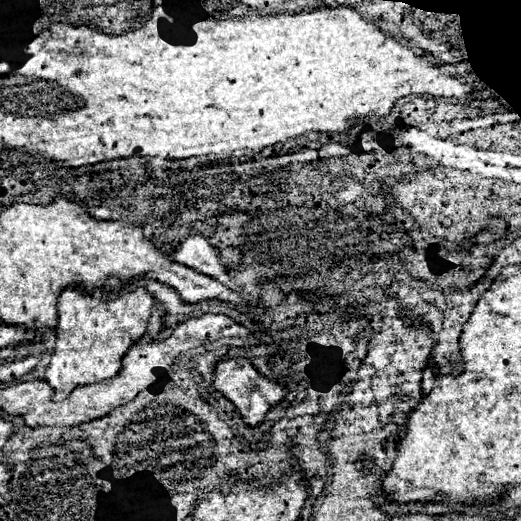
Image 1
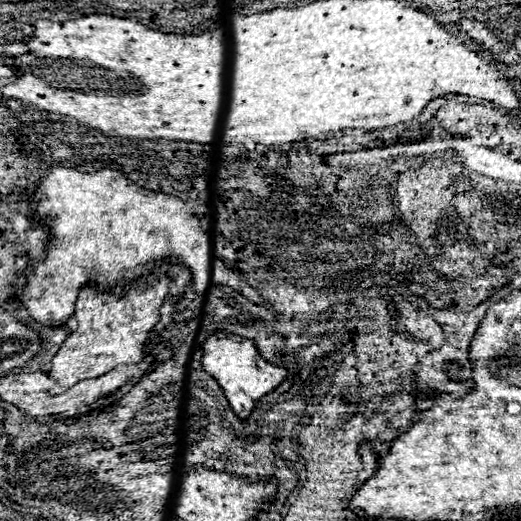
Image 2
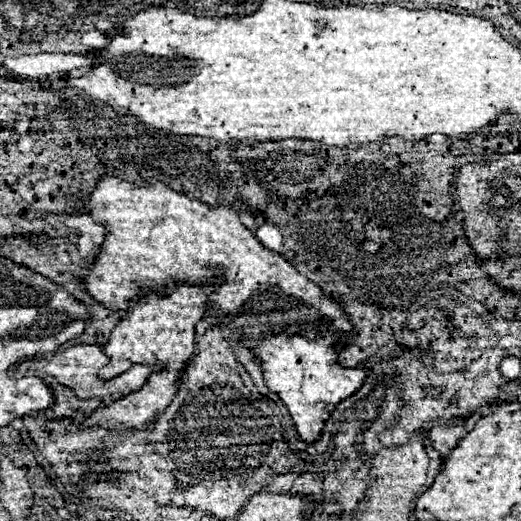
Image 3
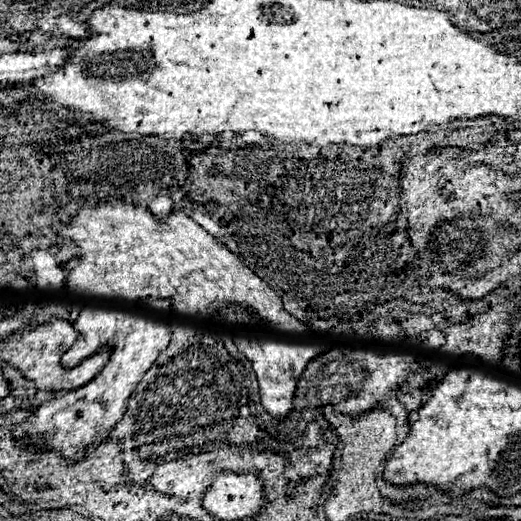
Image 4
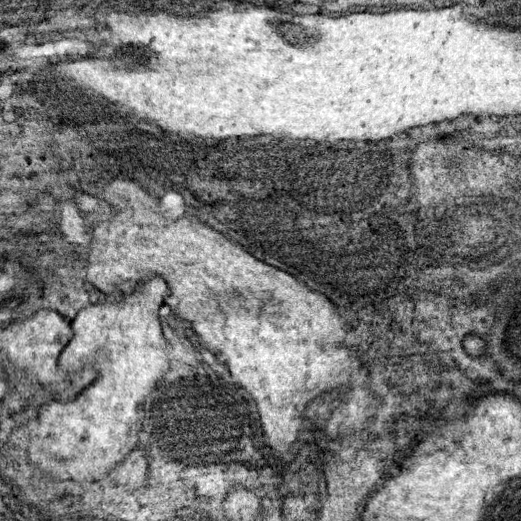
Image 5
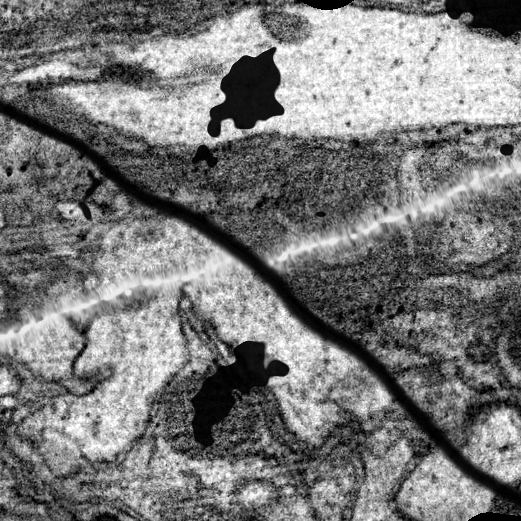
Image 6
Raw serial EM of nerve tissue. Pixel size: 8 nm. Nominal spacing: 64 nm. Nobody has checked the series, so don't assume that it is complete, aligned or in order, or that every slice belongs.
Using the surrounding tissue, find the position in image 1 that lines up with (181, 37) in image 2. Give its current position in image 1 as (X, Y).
(116, 39)

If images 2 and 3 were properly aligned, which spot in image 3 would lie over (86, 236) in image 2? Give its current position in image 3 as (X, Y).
(128, 235)

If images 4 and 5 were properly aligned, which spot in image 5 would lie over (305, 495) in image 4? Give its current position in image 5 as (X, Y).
(295, 512)

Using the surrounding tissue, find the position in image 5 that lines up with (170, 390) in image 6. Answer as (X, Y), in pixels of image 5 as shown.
(160, 396)

